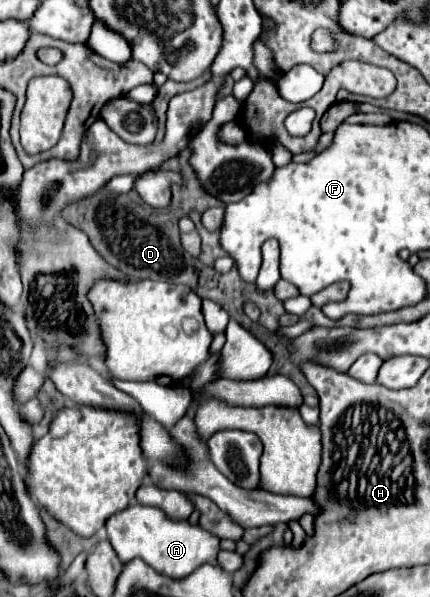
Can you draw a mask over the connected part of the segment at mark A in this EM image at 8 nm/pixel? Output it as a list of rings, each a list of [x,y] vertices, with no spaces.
[[[142,504],[128,506],[126,510],[112,514],[106,520],[106,530],[108,530],[108,540],[112,542],[112,548],[116,550],[122,562],[128,562],[132,558],[142,558],[158,572],[174,578],[188,576],[200,564],[206,562],[216,564],[216,554],[220,550],[218,536],[204,532],[200,526],[188,524],[188,520],[184,522],[168,520],[168,516],[160,512],[160,508],[148,508]]]

